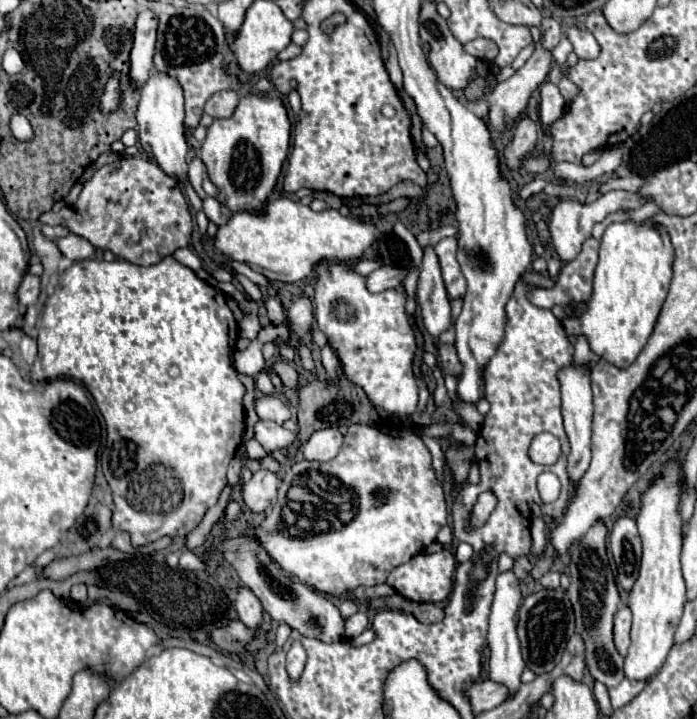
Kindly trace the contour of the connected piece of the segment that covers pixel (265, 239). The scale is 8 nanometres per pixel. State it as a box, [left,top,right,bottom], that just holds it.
[213,197,375,283]

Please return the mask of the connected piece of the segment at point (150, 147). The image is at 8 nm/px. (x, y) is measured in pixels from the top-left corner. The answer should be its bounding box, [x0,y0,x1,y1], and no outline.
[137,69,187,179]

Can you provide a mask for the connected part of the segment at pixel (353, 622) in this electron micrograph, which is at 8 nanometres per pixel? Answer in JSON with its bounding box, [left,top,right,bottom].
[345,612,370,639]

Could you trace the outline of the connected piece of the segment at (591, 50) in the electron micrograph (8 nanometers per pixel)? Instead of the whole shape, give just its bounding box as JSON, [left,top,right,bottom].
[565,27,599,59]

